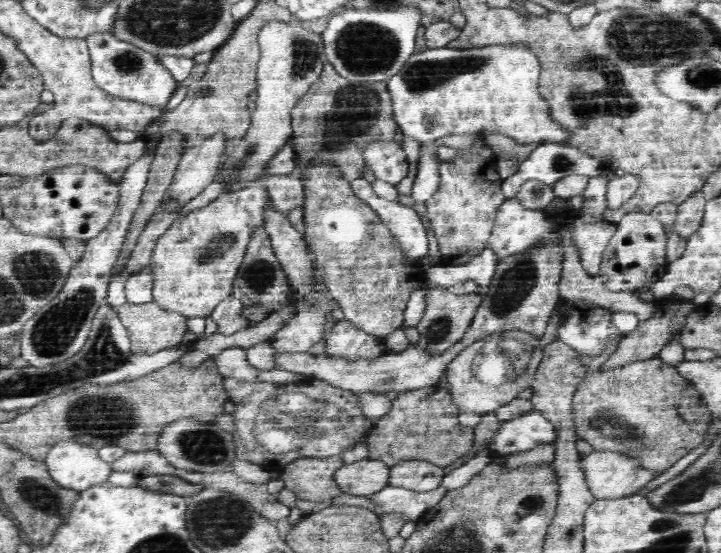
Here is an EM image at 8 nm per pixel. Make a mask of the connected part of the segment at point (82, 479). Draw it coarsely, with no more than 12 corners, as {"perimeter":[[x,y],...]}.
{"perimeter":[[72,440],[43,462],[56,482],[77,491],[113,471],[98,449]]}

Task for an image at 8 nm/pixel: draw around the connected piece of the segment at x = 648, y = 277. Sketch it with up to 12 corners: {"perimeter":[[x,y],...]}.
{"perimeter":[[624,215],[598,275],[613,291],[652,288],[669,268],[667,232]]}

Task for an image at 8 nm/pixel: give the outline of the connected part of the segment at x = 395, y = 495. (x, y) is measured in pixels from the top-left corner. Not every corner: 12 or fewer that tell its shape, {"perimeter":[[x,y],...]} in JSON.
{"perimeter":[[440,484],[424,492],[386,485],[376,498],[374,512],[404,511],[422,521],[447,493]]}

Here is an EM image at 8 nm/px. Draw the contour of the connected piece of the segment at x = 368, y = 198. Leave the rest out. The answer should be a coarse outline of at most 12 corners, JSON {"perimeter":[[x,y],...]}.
{"perimeter":[[362,177],[356,195],[388,222],[408,256],[428,254],[432,240],[414,209],[377,196]]}

